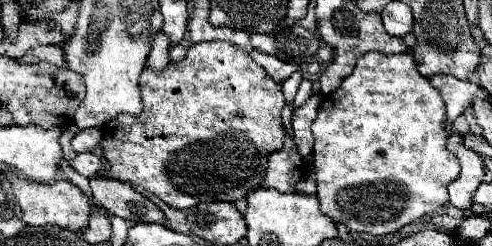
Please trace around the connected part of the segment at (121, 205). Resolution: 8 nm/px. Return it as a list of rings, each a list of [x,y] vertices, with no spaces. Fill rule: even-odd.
[[[89,178],[93,200],[109,214],[129,222],[157,222],[167,224],[165,214],[131,184],[113,178]]]

